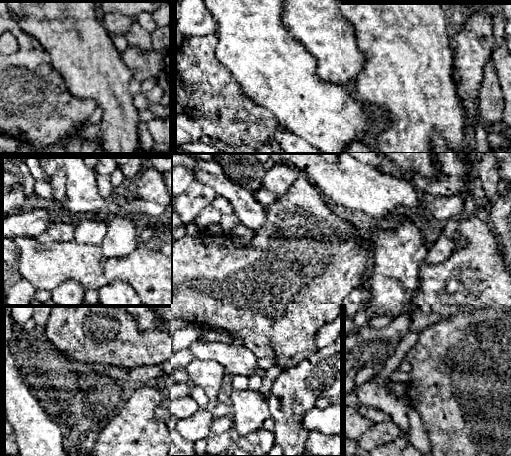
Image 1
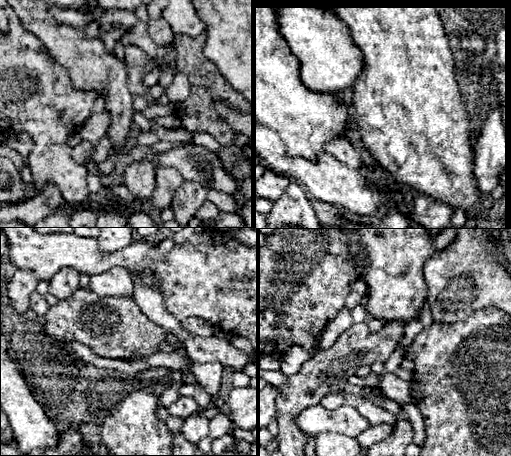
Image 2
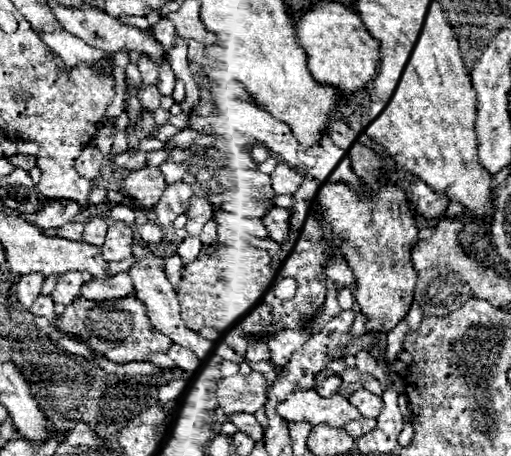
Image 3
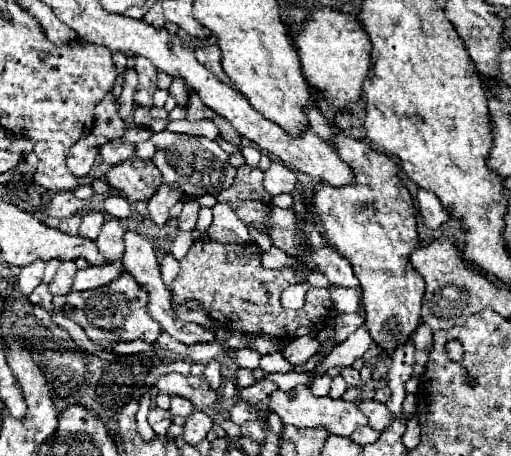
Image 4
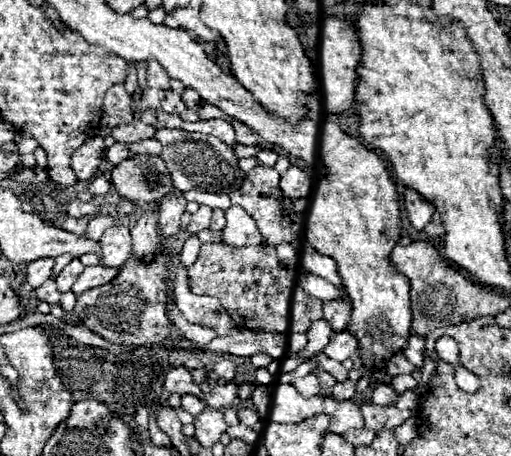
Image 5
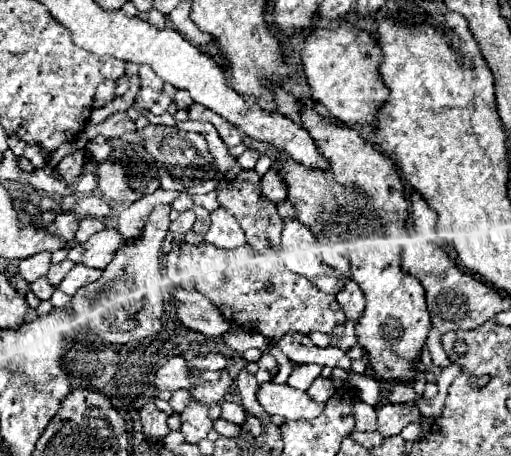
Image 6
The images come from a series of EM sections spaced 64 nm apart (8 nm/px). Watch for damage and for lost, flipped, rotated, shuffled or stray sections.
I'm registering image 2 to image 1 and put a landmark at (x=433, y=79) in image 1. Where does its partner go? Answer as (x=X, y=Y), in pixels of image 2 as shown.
(x=428, y=81)

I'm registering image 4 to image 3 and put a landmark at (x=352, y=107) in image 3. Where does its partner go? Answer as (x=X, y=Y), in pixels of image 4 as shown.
(x=345, y=107)

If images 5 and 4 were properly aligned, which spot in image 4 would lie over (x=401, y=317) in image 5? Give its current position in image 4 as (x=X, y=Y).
(x=412, y=318)

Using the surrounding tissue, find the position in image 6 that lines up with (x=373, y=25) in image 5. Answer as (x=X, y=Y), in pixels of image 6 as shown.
(x=383, y=27)

